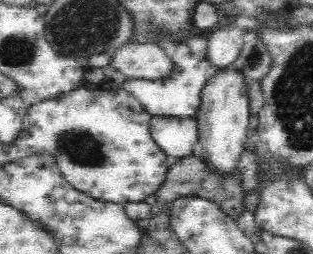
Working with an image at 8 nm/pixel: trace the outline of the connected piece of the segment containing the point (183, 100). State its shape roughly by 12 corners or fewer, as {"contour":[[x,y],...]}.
{"contour":[[206,37],[177,45],[171,73],[122,88],[152,116],[195,116],[215,75]]}

